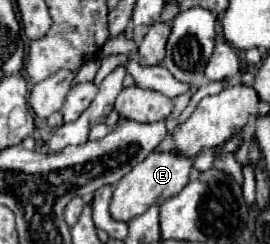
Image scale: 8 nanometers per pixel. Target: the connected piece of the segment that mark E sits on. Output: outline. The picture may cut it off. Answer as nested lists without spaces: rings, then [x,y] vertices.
[[[151,152],[141,164],[137,164],[129,174],[125,174],[119,184],[113,190],[111,196],[111,204],[109,204],[109,212],[113,220],[119,222],[129,222],[137,216],[141,216],[143,212],[147,212],[153,204],[163,204],[167,198],[179,194],[179,190],[183,190],[183,186],[189,182],[189,174],[191,174],[191,162],[189,158],[183,158],[179,154],[173,152]]]

